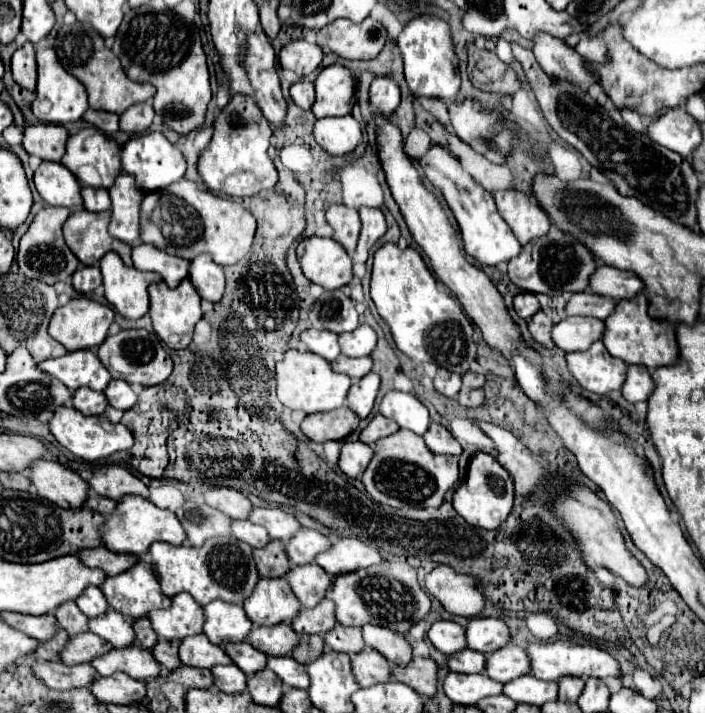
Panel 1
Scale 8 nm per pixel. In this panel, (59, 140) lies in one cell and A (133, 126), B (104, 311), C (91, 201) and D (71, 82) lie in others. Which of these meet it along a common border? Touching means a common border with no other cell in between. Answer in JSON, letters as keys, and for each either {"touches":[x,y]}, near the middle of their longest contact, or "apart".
{"A":"apart","B":"apart","C":"apart","D":{"touches":[52,122]}}

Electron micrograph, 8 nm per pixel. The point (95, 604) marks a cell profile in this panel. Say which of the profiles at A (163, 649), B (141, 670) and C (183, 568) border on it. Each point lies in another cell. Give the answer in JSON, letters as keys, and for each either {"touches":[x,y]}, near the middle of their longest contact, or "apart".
{"A":"apart","B":"apart","C":"apart"}

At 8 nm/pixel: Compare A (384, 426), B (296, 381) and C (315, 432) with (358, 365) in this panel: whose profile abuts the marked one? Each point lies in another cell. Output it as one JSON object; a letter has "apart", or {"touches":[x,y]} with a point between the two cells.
{"A":"apart","B":{"touches":[339,372]},"C":"apart"}

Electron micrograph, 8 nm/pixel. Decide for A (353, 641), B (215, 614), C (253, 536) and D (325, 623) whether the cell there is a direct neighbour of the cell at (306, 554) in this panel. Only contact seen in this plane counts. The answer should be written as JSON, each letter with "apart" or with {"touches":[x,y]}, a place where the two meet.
{"A":"apart","B":"apart","C":"apart","D":"apart"}

